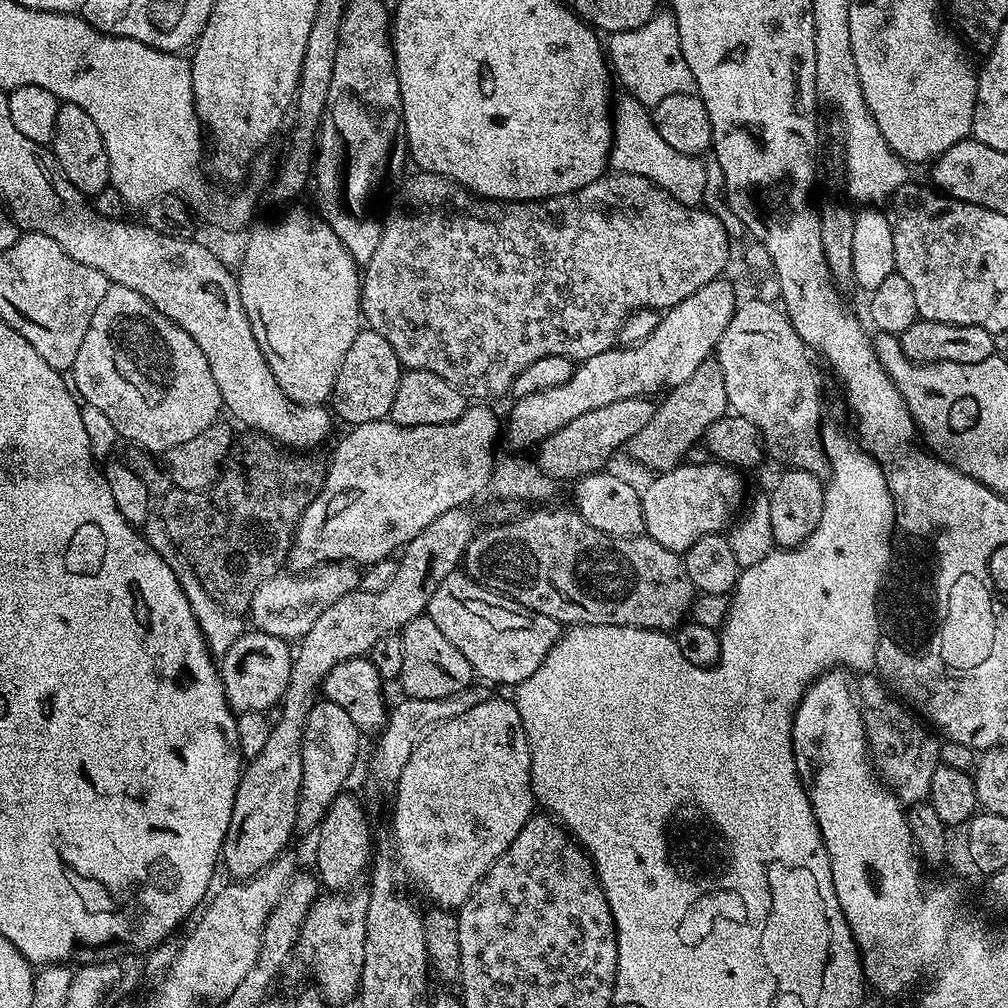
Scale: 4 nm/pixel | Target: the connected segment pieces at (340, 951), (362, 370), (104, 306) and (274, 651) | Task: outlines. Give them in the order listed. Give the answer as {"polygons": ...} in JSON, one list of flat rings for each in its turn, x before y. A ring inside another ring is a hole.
{"polygons":[[[348,890,343,894,324,894,317,899,308,911,307,918,300,928,298,956,308,963,308,968,316,972,316,984,321,996,329,1005,341,1006,348,1000,357,999,362,978,362,962,366,962,366,910,368,909,367,891]],[[371,330,360,331,354,342,350,342,346,358,342,358,338,378,332,387,331,411,339,419,341,416,348,426,389,419,394,406,394,394,398,394,401,371,402,365,398,354,394,354,394,346,390,346,382,334]],[[111,285,106,290,106,298,98,302,98,310,94,310,94,318,90,318,90,330,86,330,86,338,82,338,71,372,79,399,102,410,121,441,137,444,154,454,163,454,182,442,190,442,190,438,202,434,202,430,217,423,222,416,218,382,214,382,210,362,206,354,198,350,198,342,173,320,154,310,142,294,126,286]],[[243,631,218,664,224,697,233,713,246,710,264,712,268,707,279,704,286,682,290,682,293,655,294,648,289,641,265,632]]]}

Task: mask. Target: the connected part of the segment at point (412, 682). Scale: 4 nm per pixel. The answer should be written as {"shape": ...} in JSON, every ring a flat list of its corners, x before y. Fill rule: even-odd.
{"shape":[[422,615,411,620,402,630,402,674,398,681,399,687,404,687,403,695,414,698,450,698,458,696,462,690,471,688,474,683,474,673,470,662,462,658,462,650,434,626,428,615]]}

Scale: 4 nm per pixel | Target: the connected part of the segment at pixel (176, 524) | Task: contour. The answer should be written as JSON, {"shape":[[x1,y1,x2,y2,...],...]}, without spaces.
{"shape":[[248,430,243,434,245,436,237,435,235,437,228,459,223,465,222,471,213,479,211,488,208,488,205,492,187,492,181,488,172,487,159,501,160,505,158,505,160,517,164,519,164,525,166,526,166,534,170,534,174,546,180,551,181,560,190,562,194,574,198,576,198,581,202,582,203,589,211,598,214,598,214,601,224,606,226,610,239,614,247,613,251,609,254,590,258,590,258,586,262,586,262,582,266,582,271,576,277,575,285,567,288,552,292,549,292,540,296,537,296,527,300,525,300,516,306,510,306,506,310,506,310,502,314,502,314,498,322,490,325,473,322,464,319,464,312,457,315,455,301,454,299,451,289,450,277,444,275,440,271,440,269,436,263,436,261,432]]}

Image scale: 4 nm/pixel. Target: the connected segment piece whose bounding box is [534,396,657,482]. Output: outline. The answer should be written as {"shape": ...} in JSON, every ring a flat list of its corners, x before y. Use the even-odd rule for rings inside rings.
{"shape":[[635,396,622,402,610,402,610,406,598,406,586,414,578,414,562,430,550,434,535,449,534,461,542,474,555,482,575,482,589,472,599,472,616,451,623,449,634,434,645,428,646,422,654,418,657,405,651,399]]}

